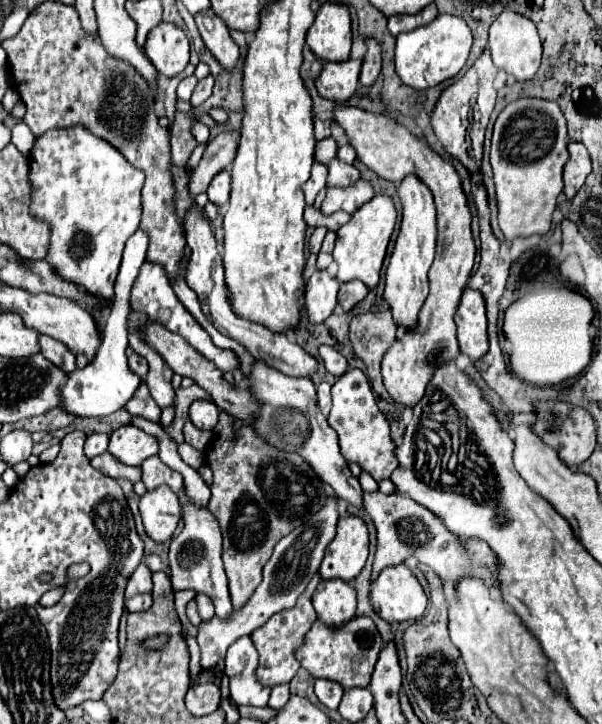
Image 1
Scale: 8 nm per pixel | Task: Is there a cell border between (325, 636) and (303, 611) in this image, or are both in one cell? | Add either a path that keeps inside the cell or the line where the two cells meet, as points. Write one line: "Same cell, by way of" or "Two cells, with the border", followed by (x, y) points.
Two cells, with the border (301, 667), (299, 660), (295, 657), (295, 653), (303, 646), (307, 633), (311, 630), (313, 623), (318, 620)

